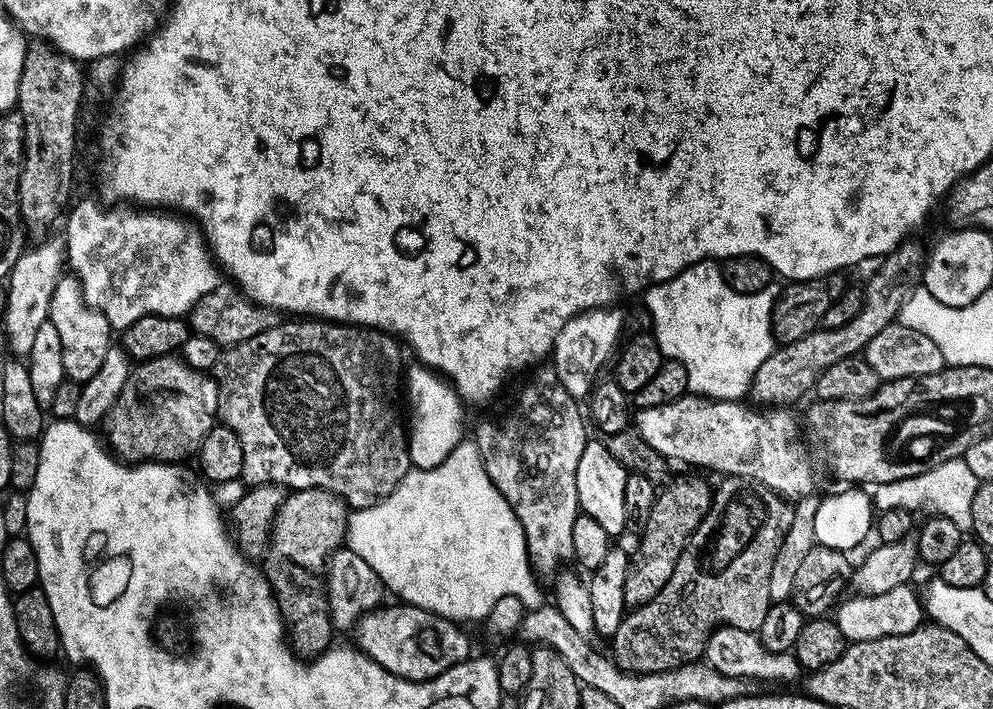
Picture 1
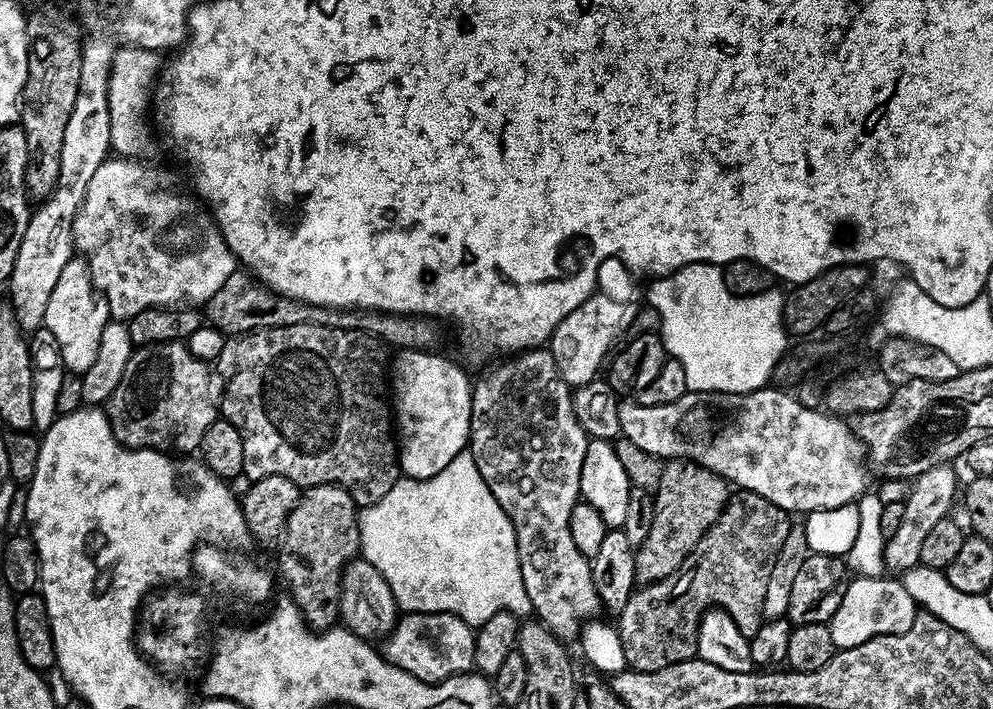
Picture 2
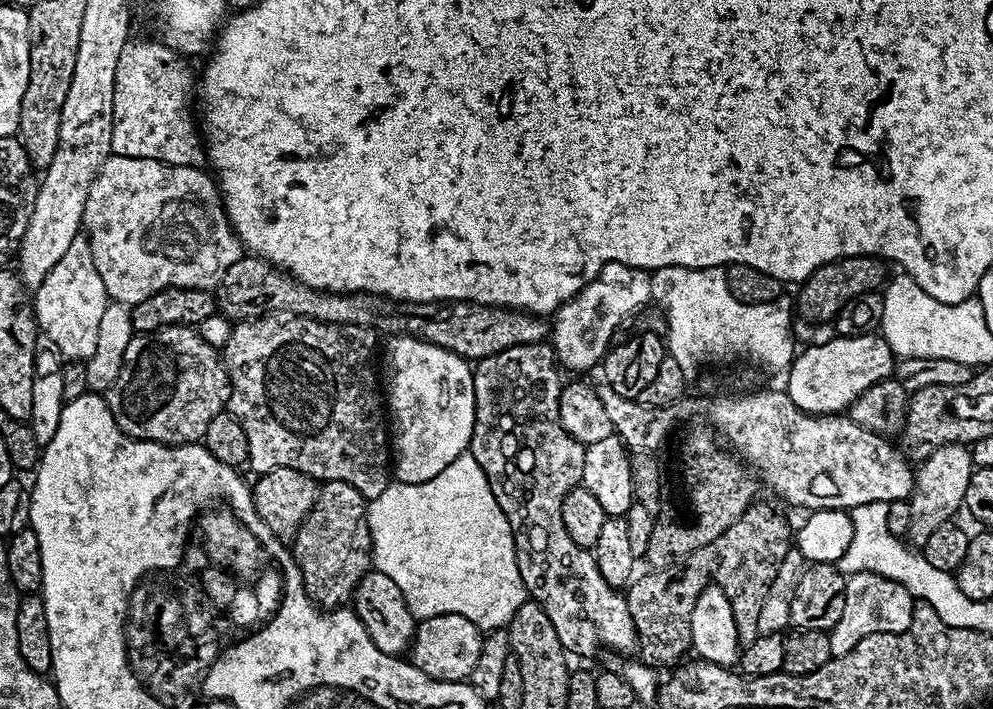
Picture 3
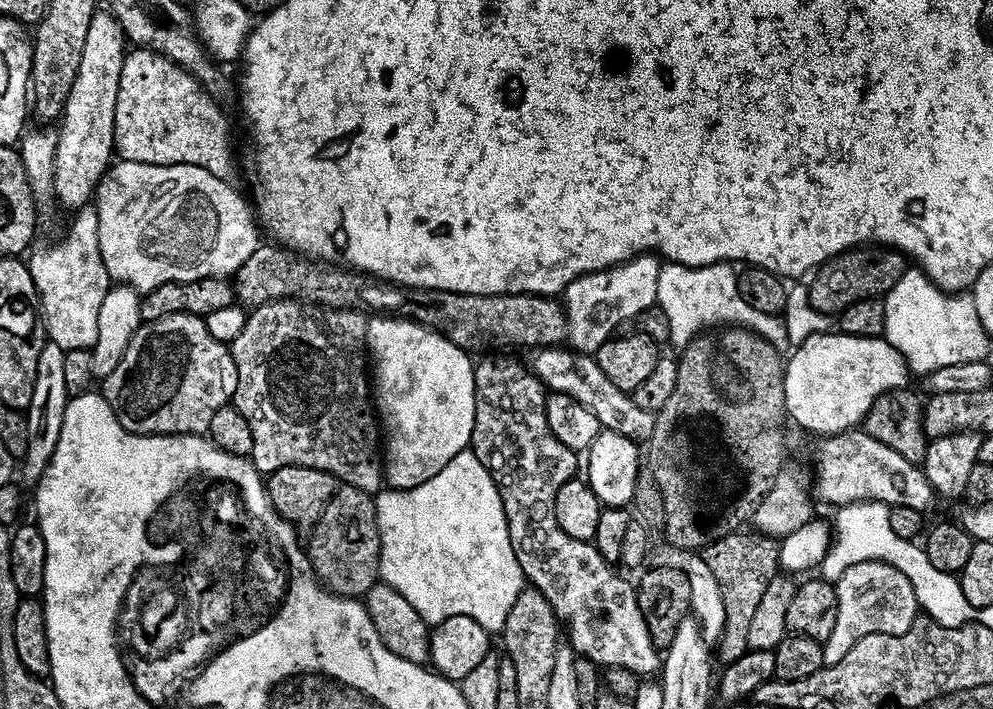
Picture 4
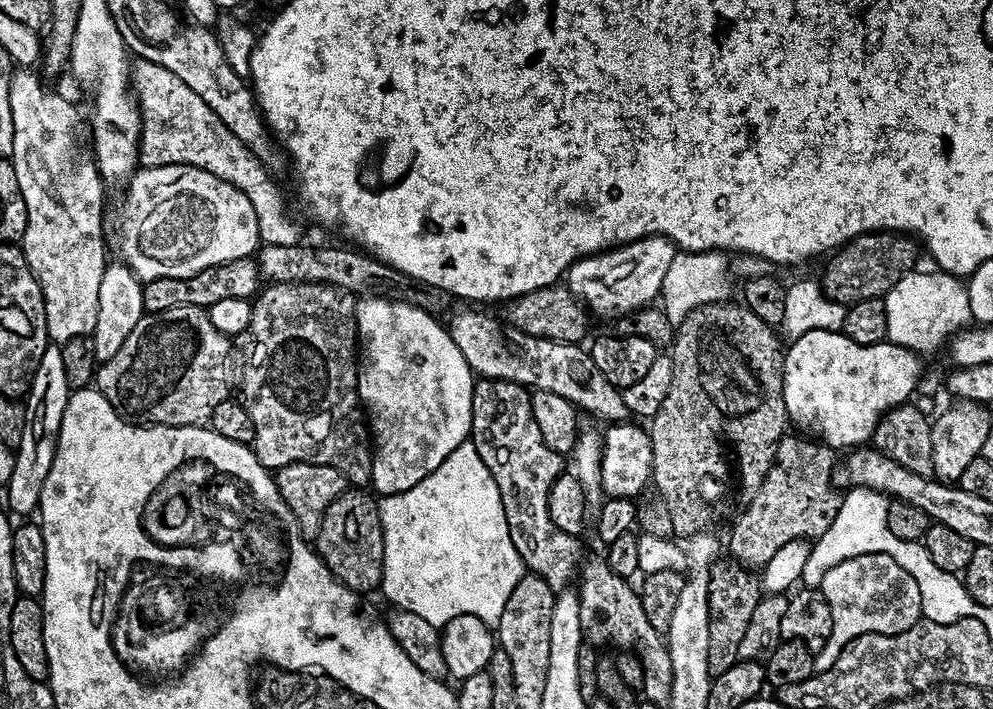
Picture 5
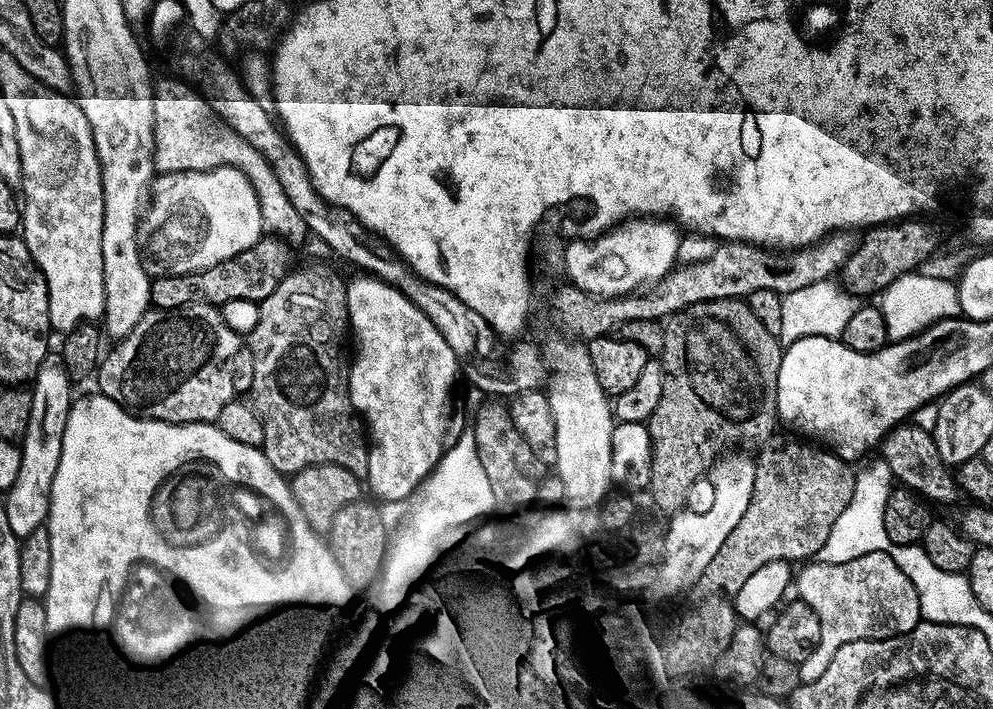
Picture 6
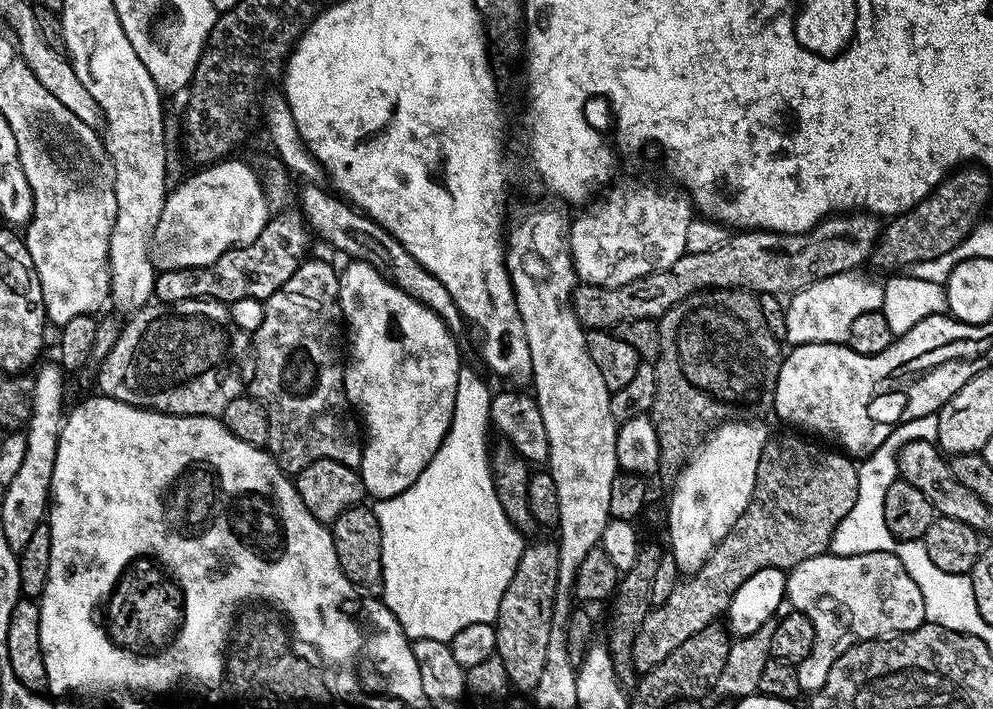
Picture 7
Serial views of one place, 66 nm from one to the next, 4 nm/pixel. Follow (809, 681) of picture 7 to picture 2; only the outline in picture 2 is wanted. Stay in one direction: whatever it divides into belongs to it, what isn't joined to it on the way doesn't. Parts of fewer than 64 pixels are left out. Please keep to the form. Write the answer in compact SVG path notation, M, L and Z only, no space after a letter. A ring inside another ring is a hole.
M860 576L845 587L844 599L830 621L837 649L853 648L875 636L906 634L906 630L914 626L918 615L916 600L899 579L884 579L880 576Z

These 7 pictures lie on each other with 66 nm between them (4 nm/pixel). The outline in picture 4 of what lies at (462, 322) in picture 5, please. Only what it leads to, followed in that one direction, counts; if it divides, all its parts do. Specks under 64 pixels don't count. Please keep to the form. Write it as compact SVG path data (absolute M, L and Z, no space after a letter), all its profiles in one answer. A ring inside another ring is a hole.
M553 346L535 349L531 356L532 373L543 382L545 389L561 392L582 402L582 406L586 406L586 410L590 410L594 418L598 418L601 429L617 432L637 442L647 442L652 436L656 413L634 406L631 395L618 390L618 386L614 386L614 382L610 382L610 378L602 374L595 355L577 352L568 346Z

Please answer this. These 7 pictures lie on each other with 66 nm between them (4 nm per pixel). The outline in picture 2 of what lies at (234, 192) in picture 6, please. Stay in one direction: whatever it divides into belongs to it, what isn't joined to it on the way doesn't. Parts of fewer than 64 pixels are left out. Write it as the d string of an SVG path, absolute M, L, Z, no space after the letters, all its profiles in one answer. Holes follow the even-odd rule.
M109 158L94 170L88 183L88 189L84 195L82 206L76 212L76 217L72 223L72 238L74 248L81 257L87 259L88 269L92 275L92 281L96 291L106 298L108 303L108 315L120 322L127 322L132 319L134 314L138 314L147 308L162 308L165 306L180 306L187 302L192 306L203 305L218 290L222 290L222 282L230 278L230 274L238 271L238 261L236 255L230 250L230 246L224 240L220 228L216 224L216 219L212 217L211 212L195 195L187 196L184 192L167 192L163 188L164 180L160 177L160 172L156 168L147 168L144 162L136 158Z

